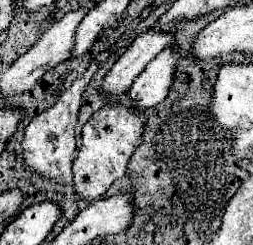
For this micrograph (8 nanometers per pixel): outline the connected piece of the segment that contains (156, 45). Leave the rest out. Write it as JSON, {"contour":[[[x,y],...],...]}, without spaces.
{"contour":[[[148,29],[146,33],[138,35],[134,43],[128,47],[128,51],[114,63],[110,73],[104,77],[102,93],[122,95],[132,81],[144,71],[144,67],[166,47],[170,47],[174,41],[174,31],[160,31],[160,29]]]}

